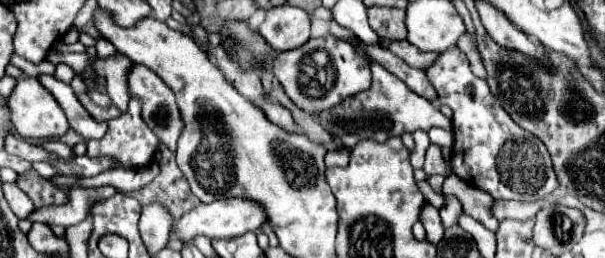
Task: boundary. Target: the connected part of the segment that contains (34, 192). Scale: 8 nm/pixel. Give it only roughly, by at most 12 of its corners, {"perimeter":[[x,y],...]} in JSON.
{"perimeter":[[33,169],[18,176],[34,207],[65,203],[69,189],[55,187]]}

